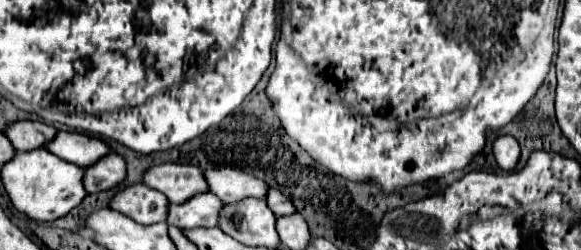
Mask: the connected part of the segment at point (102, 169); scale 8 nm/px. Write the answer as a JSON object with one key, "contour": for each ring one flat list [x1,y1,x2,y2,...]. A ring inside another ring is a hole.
{"contour":[[103,155,97,163,85,167,85,191,99,193,115,187,125,177,125,161,119,155]]}

